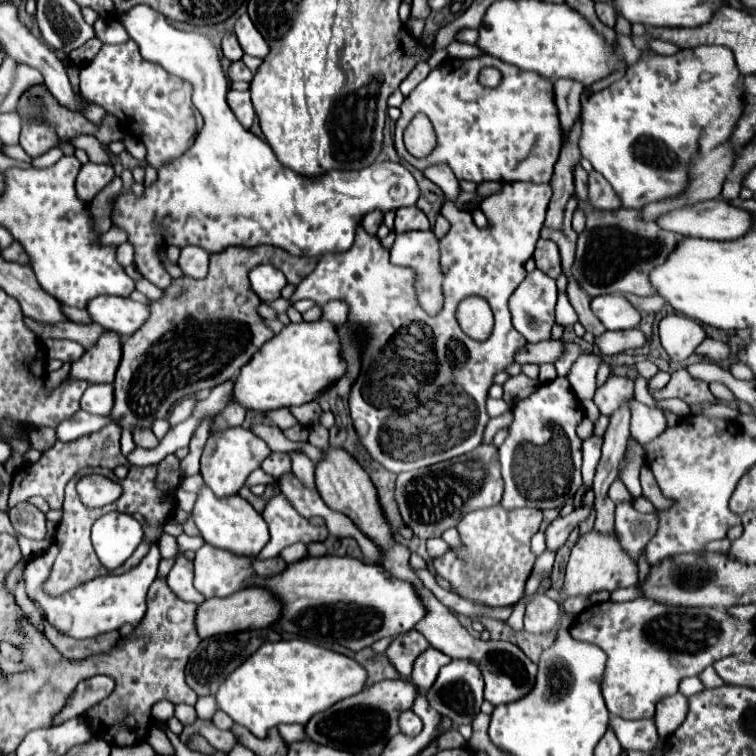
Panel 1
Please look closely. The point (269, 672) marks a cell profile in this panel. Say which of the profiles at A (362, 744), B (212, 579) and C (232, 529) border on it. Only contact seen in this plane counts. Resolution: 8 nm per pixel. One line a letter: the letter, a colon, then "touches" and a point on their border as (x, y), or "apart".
A: touches (334, 703)
B: apart
C: apart

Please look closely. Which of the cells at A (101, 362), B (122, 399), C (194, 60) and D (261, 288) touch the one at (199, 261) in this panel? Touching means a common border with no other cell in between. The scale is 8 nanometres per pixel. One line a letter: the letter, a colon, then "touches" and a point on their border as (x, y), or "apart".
A: apart
B: touches (205, 275)
C: touches (197, 245)
D: apart

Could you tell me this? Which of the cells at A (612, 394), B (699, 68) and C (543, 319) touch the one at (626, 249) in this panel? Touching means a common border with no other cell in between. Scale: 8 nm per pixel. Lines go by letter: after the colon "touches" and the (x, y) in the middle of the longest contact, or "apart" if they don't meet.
A: apart
B: touches (631, 207)
C: apart

